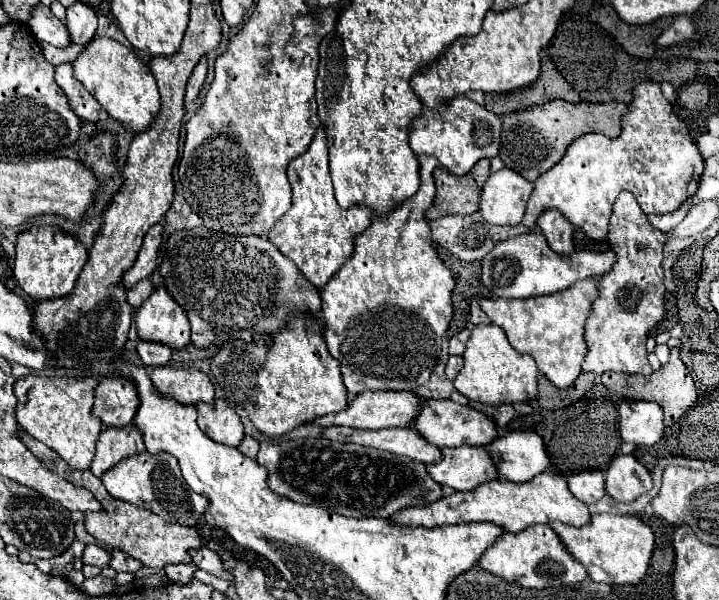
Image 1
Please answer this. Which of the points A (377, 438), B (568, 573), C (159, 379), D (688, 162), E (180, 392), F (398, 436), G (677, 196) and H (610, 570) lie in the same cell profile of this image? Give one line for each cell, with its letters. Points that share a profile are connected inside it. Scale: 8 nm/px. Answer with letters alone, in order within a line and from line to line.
A F
B
C E
D G
H

